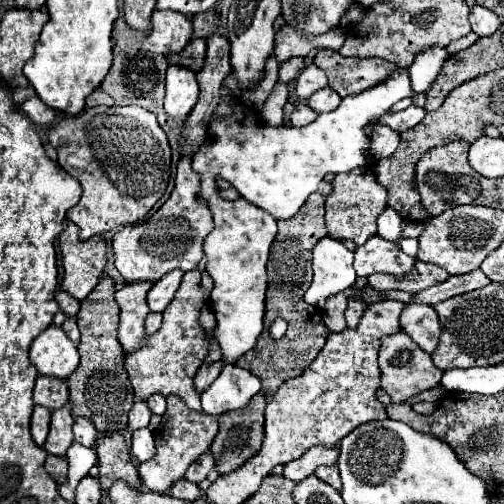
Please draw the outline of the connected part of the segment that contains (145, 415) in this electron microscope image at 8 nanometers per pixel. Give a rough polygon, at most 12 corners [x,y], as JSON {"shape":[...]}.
{"shape":[[143,401],[129,411],[129,431],[147,427],[151,411]]}

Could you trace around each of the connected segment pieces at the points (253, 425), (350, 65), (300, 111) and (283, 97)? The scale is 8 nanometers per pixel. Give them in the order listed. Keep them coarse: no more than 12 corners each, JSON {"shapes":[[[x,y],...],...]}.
{"shapes":[[[267,399],[219,417],[211,445],[221,475],[261,449]],[[321,49],[313,63],[341,97],[381,83],[393,63]],[[297,105],[291,115],[293,127],[315,121],[317,113],[309,105]],[[279,83],[261,111],[263,121],[273,127],[283,123],[287,85]]]}

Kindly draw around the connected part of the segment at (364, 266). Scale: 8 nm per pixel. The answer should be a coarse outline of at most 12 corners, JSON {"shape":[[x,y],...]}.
{"shape":[[379,235],[355,249],[357,275],[405,277],[415,259]]}

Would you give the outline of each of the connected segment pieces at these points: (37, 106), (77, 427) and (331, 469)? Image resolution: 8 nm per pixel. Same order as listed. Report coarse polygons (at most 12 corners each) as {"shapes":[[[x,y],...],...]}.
{"shapes":[[[37,95],[21,105],[33,123],[51,125],[55,111]],[[85,417],[73,425],[75,441],[93,447],[97,429]],[[321,465],[315,475],[341,489],[337,465]]]}

